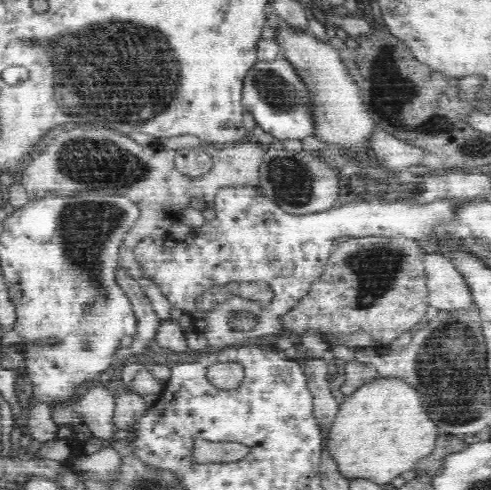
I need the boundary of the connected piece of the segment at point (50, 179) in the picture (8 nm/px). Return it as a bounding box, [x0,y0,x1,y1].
[21,127,266,320]

